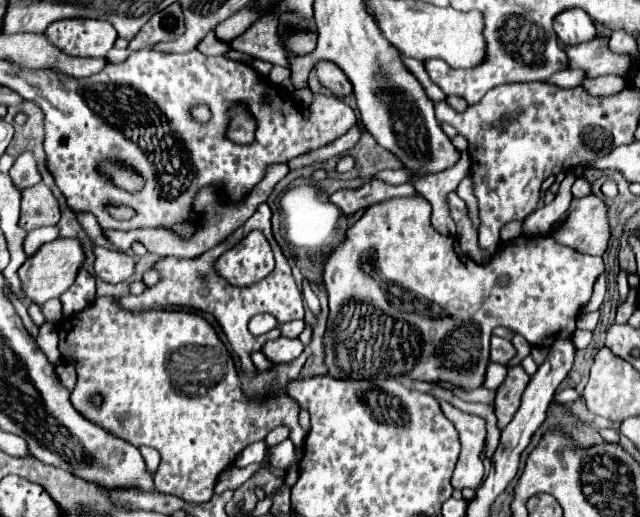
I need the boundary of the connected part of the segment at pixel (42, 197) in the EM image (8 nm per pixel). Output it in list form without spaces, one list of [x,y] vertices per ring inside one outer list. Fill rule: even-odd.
[[[44,182],[24,188],[22,212],[20,212],[20,222],[18,222],[20,228],[30,232],[40,226],[58,224],[58,220],[60,220],[58,200],[54,198],[54,194]]]

